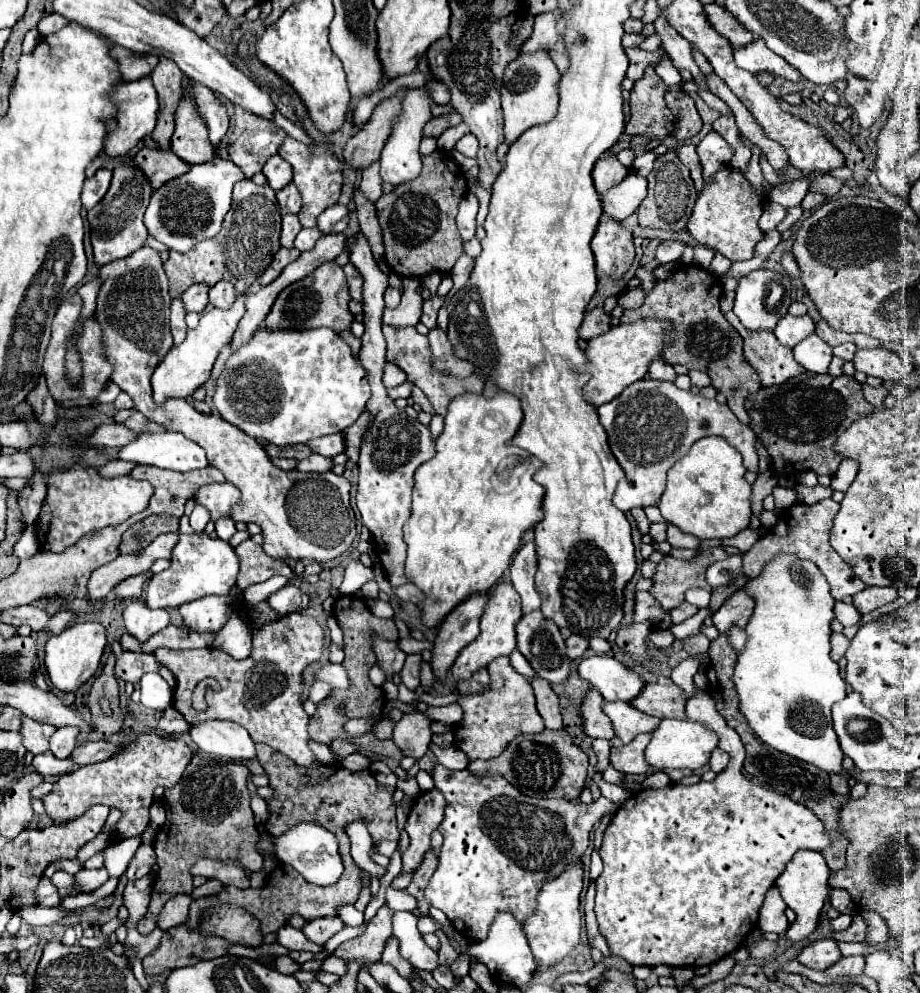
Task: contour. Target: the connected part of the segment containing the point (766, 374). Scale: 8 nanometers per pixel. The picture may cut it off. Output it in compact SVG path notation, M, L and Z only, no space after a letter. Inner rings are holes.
M727 313L725 317L743 337L745 361L757 371L763 387L785 383L803 373L801 365L793 359L793 351L781 345L773 331L749 331L741 325L735 313Z

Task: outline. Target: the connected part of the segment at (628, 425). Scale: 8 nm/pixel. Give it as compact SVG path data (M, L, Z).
M635 381L619 397L601 405L597 415L607 433L611 451L625 471L625 479L619 481L613 497L613 503L625 513L633 507L655 505L665 491L667 471L697 439L705 435L725 437L743 455L745 469L759 473L755 453L757 435L753 435L751 427L743 425L727 405L719 405L715 399L705 399L701 395L693 395L691 391L683 391L669 381Z

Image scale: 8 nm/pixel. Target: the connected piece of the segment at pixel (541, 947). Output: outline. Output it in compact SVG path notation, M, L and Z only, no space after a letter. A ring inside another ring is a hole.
M567 865L561 875L551 881L545 881L537 893L537 907L523 923L529 947L535 955L535 961L541 967L553 967L561 963L579 943L581 935L581 911L579 911L579 893L583 887L583 865Z

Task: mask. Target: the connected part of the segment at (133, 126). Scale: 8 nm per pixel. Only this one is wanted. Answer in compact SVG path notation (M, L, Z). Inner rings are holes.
M151 77L117 85L117 89L113 89L113 93L111 93L111 101L117 107L117 115L115 115L117 127L107 133L107 137L103 141L103 153L107 157L117 159L117 157L125 157L141 139L151 135L151 131L155 129L159 103L157 103L157 93L151 83Z

